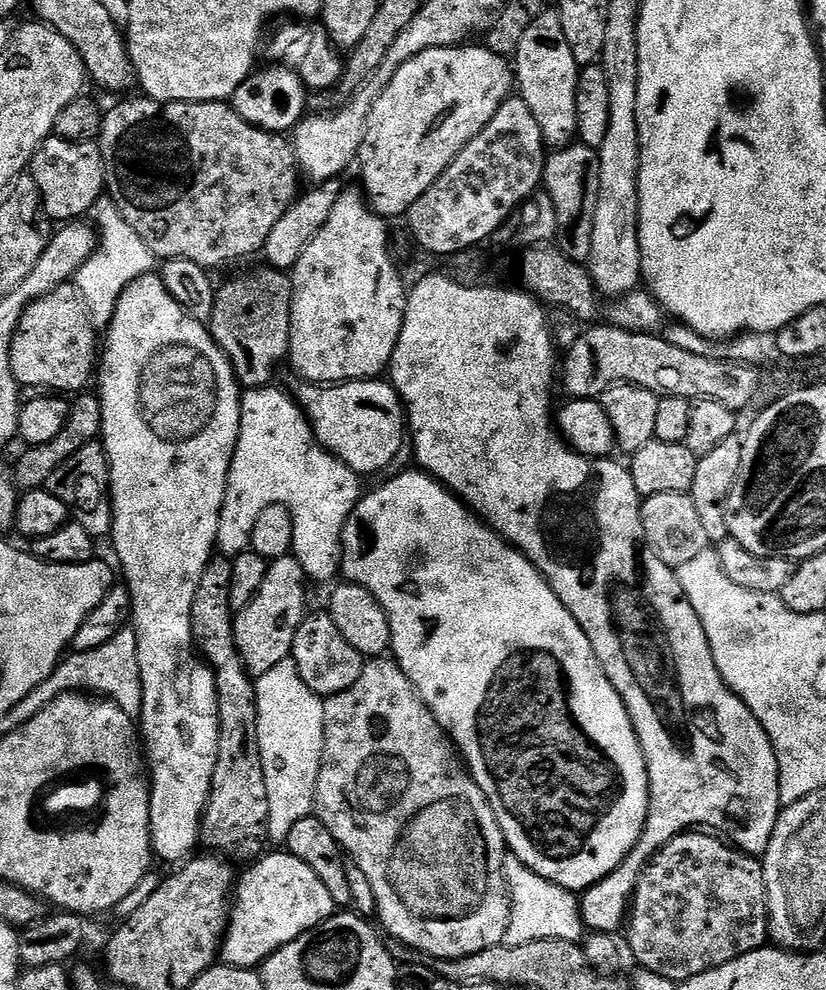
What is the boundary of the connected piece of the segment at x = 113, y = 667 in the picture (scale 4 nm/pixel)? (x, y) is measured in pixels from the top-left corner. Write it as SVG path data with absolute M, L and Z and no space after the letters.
M129 626L122 629L118 634L114 634L110 642L106 642L106 646L65 655L54 670L54 674L50 674L50 678L46 678L42 686L34 686L34 690L30 690L30 694L26 694L22 702L18 702L15 710L8 713L7 727L20 728L26 722L30 722L30 718L34 718L38 710L50 706L54 698L67 692L79 691L95 694L101 698L110 698L119 708L126 710L126 714L130 714L133 718L139 717L142 710L142 678L138 670L138 642L135 628Z

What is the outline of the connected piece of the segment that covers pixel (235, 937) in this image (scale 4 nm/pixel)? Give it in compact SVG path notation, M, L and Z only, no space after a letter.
M272 850L267 854L261 855L244 872L244 877L239 877L238 883L234 888L234 903L228 913L228 931L224 934L224 943L220 949L219 959L229 968L255 969L257 966L270 959L274 953L294 942L302 934L306 934L310 929L337 915L338 906L334 898L330 898L330 890L322 886L318 874L306 866L298 858L294 858L286 850Z

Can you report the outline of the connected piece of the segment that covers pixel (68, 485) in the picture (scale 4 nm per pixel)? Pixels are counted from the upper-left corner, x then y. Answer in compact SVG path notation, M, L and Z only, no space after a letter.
M93 442L82 446L78 454L62 462L62 466L50 474L46 487L54 494L54 498L62 498L62 502L66 502L75 523L81 524L93 538L101 538L107 537L112 531L111 483L112 472L108 469L108 455L104 445Z

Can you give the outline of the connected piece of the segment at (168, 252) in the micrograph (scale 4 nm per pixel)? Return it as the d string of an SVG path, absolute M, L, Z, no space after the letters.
M124 98L121 104L116 104L111 109L110 107L104 113L104 121L102 122L102 130L100 131L99 145L102 150L102 158L104 159L104 179L106 181L107 195L116 204L117 210L120 211L123 216L128 219L130 226L134 226L134 230L141 238L146 242L146 246L152 252L153 257L159 258L161 261L169 260L189 260L196 264L200 264L201 267L207 270L213 270L213 268L220 268L223 264L232 264L235 260L244 260L247 256L263 253L266 246L266 238L270 238L270 230L274 230L274 225L282 219L282 214L286 214L286 210L290 210L290 206L294 203L297 196L301 195L302 187L300 188L300 180L302 181L302 173L300 171L300 165L296 162L296 149L292 147L291 139L287 135L278 132L267 132L262 130L258 126L254 126L250 122L246 122L243 118L236 113L235 108L228 102L217 102L211 100L205 104L191 104L190 102L170 102L164 104L161 100L150 100L147 98L139 98L140 100L128 100L132 98Z

